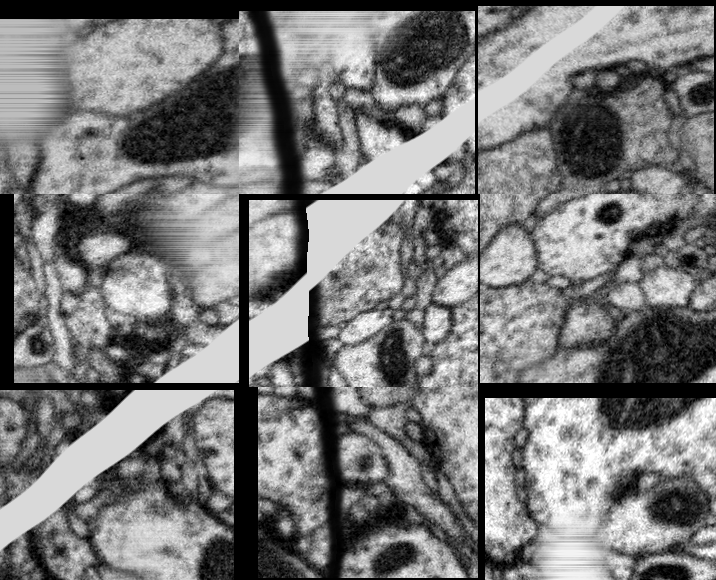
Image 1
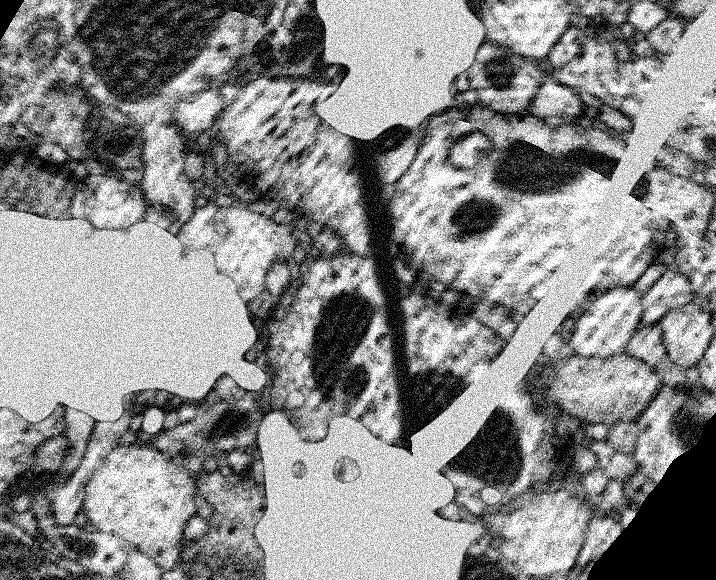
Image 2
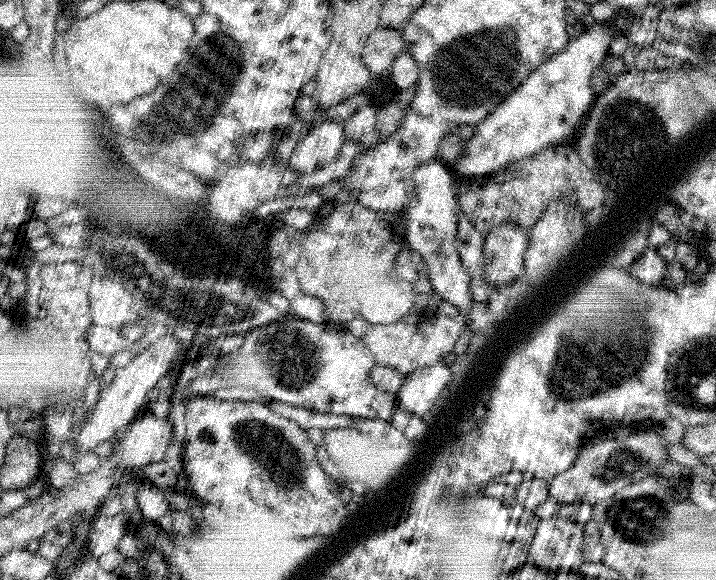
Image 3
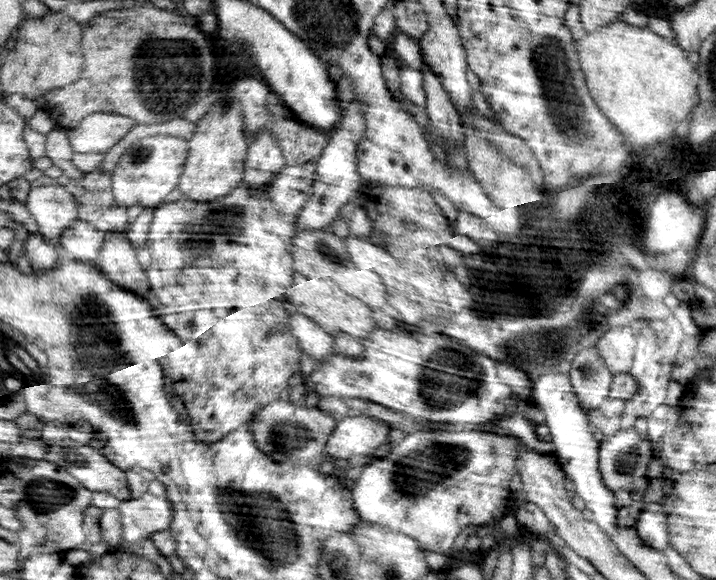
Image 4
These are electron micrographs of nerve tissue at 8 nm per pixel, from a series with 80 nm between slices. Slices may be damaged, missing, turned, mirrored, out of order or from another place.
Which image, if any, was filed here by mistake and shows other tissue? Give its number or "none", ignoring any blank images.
2

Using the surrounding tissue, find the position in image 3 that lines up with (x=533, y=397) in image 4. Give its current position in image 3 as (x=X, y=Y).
(x=189, y=355)

